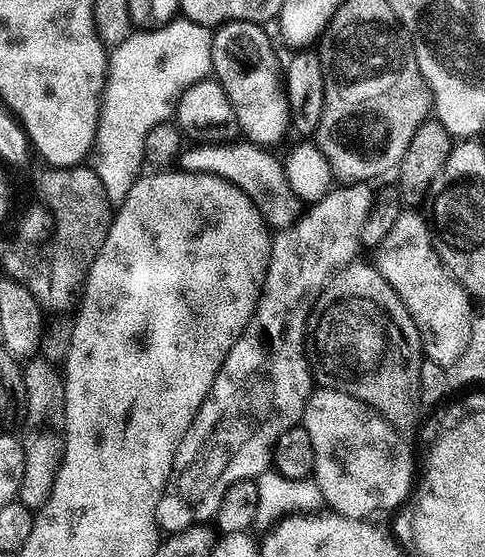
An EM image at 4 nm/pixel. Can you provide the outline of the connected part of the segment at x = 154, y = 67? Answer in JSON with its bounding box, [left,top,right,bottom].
[91,19,213,207]

